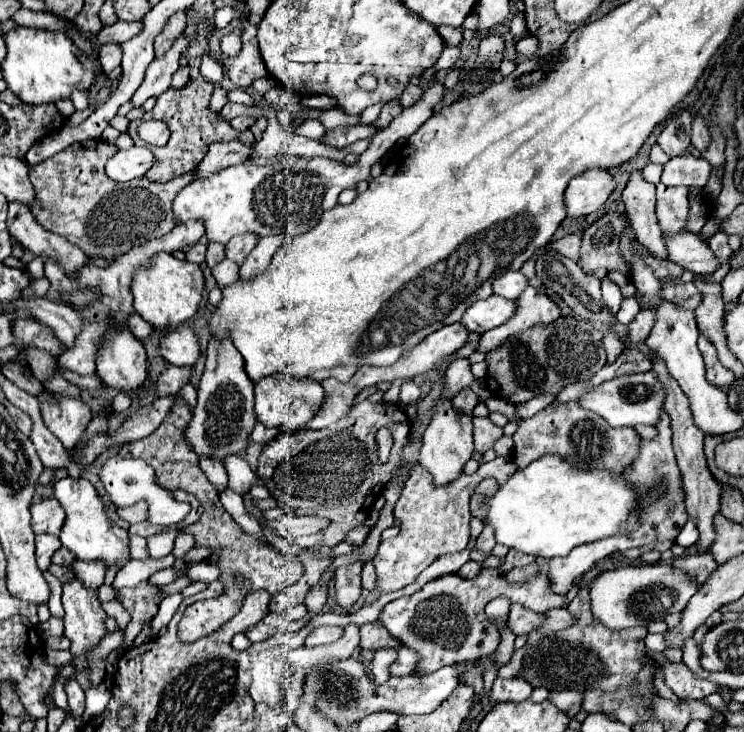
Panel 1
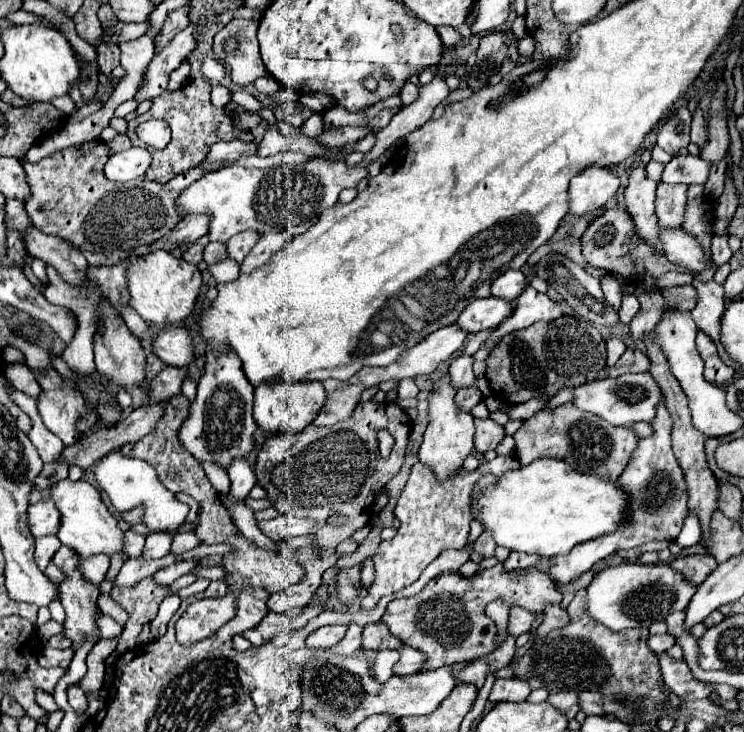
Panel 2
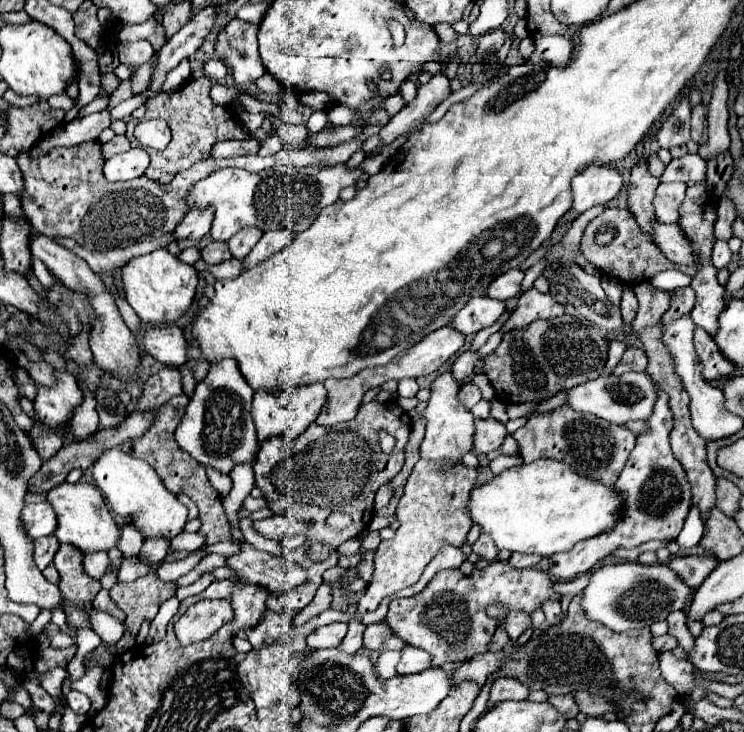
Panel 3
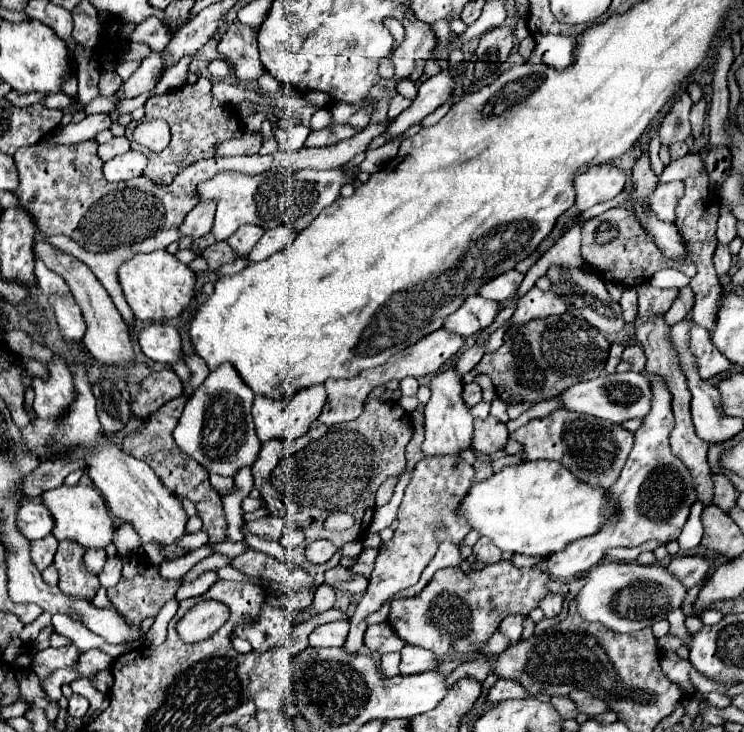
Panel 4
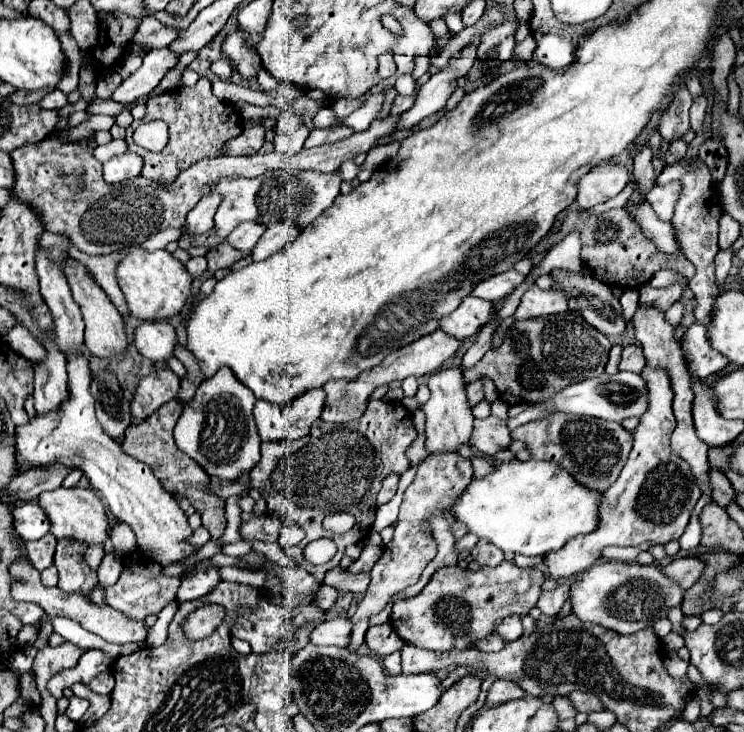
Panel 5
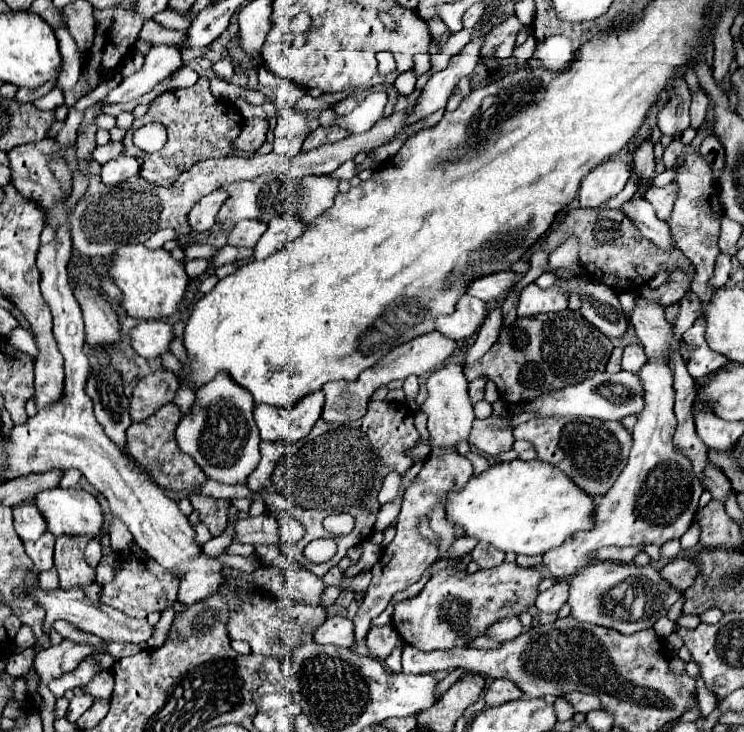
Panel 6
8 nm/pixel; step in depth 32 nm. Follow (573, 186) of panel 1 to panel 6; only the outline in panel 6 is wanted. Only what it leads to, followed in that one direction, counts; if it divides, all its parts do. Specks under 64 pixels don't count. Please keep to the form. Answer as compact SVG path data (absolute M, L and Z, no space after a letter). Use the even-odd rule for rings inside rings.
M622 160L602 162L582 178L578 202L582 208L596 208L606 200L614 198L618 192L622 192L628 180L630 180L628 164L624 164Z

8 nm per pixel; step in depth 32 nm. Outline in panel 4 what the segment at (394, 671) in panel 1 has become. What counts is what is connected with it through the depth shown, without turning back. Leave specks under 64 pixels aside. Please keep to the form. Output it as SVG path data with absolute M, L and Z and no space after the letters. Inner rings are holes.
M406 644L402 648L402 662L400 662L400 674L420 674L426 670L434 670L440 664L436 662L436 656L430 654L424 648Z

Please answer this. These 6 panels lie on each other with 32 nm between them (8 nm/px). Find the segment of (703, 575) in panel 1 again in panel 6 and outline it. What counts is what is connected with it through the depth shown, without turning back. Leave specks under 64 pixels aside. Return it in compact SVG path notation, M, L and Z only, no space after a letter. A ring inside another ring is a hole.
M676 558L672 562L668 562L662 570L660 570L662 578L666 578L672 586L676 586L678 590L686 590L694 584L694 578L698 574L698 564L694 560L688 558Z

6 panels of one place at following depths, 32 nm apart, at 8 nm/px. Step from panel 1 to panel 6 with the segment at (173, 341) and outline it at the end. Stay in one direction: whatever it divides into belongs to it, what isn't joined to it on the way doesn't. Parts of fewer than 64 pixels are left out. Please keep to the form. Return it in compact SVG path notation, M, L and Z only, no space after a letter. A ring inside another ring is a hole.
M146 320L140 322L130 332L134 350L144 358L162 358L170 352L170 344L174 340L174 330L170 324L162 320Z

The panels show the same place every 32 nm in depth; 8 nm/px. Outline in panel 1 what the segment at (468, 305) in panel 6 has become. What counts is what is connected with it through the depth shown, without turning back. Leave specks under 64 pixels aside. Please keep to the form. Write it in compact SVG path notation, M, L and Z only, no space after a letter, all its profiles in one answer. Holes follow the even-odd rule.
M492 294L486 300L474 302L462 316L462 324L478 334L484 334L496 326L502 326L516 314L516 302Z

